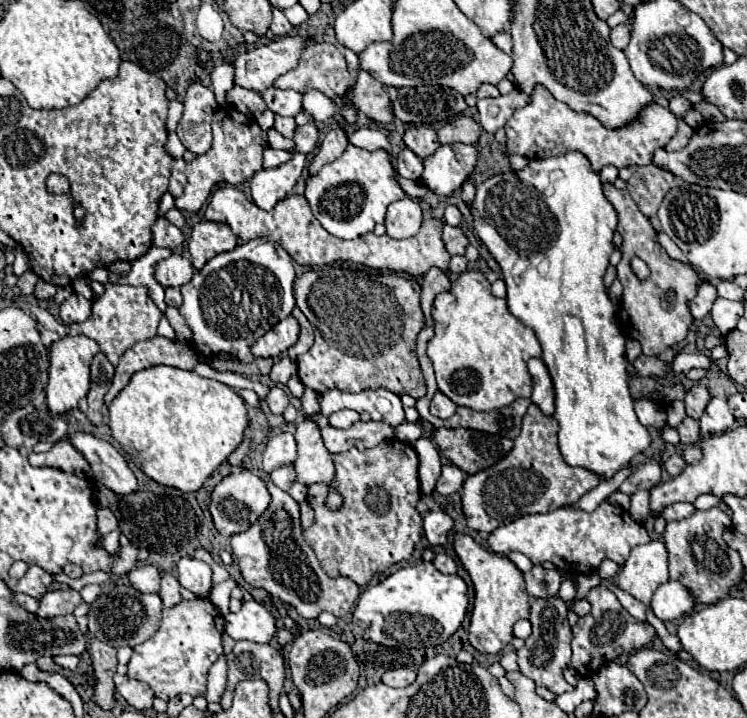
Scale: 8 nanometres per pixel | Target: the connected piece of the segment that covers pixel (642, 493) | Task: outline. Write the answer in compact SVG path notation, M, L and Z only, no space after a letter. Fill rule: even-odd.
M639 490L631 496L631 508L629 508L631 518L635 518L635 522L643 524L649 516L649 492L647 490Z

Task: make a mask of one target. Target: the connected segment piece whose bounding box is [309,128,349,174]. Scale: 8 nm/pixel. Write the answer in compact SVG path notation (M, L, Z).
M339 128L339 130L329 130L327 136L323 138L321 146L319 146L319 152L315 154L311 166L309 166L309 174L315 174L315 170L319 170L319 166L339 158L339 154L343 154L343 150L347 148L347 130L345 128Z

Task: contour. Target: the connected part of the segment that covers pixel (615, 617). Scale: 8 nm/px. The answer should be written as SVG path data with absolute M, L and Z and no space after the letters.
M605 586L591 588L587 600L591 602L591 612L581 616L579 622L573 626L573 642L571 642L573 648L571 666L583 678L591 678L605 662L611 662L623 654L639 650L655 638L655 628L647 622L639 622L637 618L633 618L619 604L617 596L609 588Z

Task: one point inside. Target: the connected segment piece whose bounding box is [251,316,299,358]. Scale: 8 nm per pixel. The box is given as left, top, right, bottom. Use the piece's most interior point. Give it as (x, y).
(280, 338)

